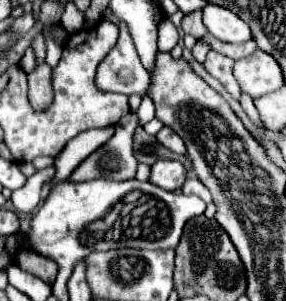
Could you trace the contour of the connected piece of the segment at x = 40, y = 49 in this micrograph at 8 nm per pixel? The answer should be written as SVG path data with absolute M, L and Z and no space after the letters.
M38 35L32 43L32 49L34 49L34 55L36 55L36 67L44 63L44 57L46 57L46 43L44 43L44 37Z

